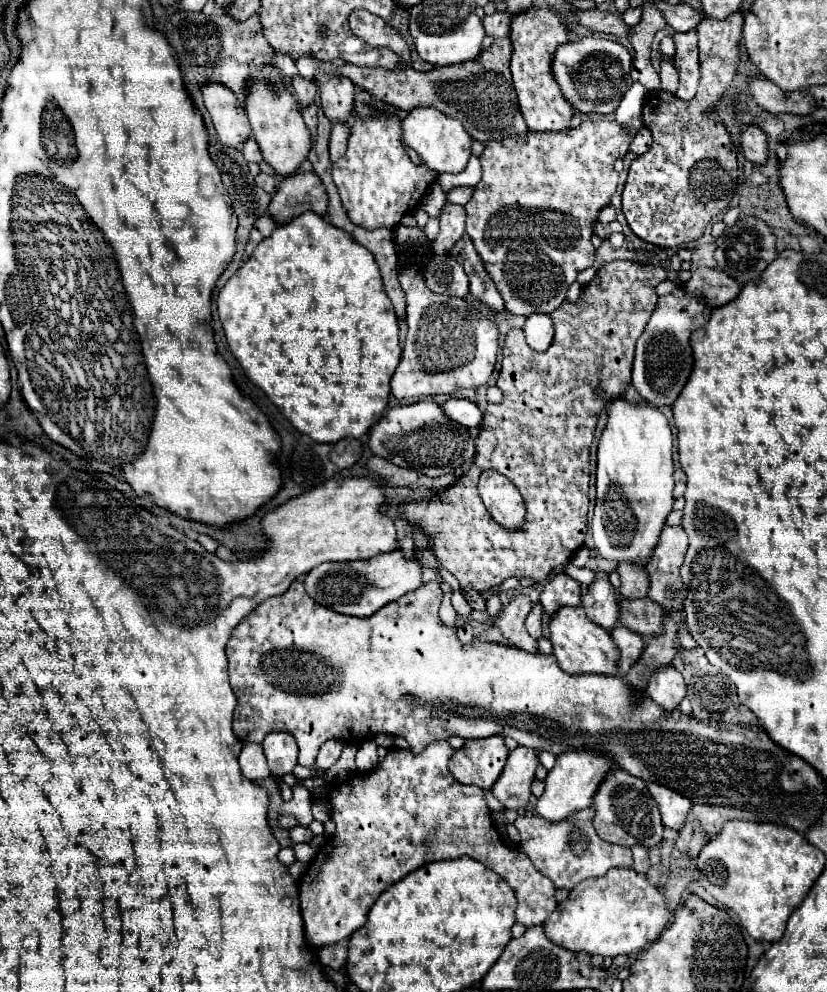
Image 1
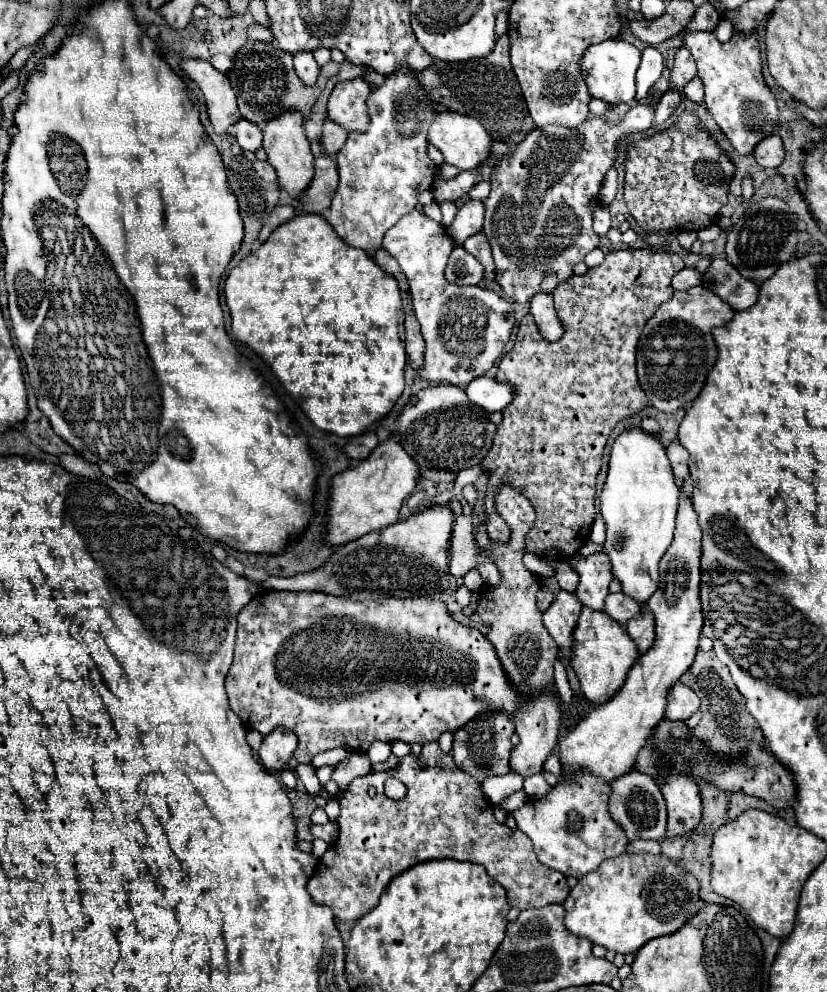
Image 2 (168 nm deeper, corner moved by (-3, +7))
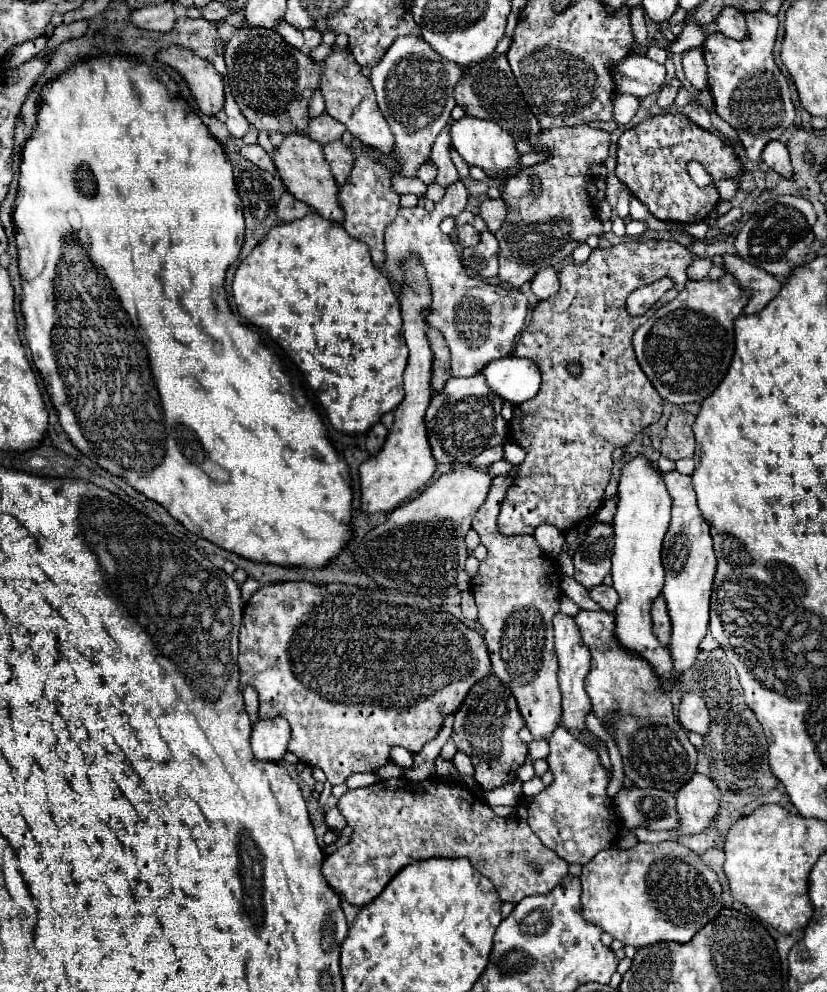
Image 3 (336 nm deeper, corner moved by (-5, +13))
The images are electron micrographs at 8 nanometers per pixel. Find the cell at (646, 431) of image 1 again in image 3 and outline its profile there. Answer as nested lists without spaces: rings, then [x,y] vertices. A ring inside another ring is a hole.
[[[644,456],[632,458],[624,464],[620,484],[618,484],[618,510],[614,516],[614,556],[612,556],[612,578],[614,578],[614,590],[620,596],[620,602],[614,610],[616,616],[616,628],[614,636],[618,644],[648,660],[654,672],[660,678],[672,678],[674,676],[674,664],[670,650],[666,650],[654,630],[652,630],[652,602],[660,596],[664,586],[664,568],[660,560],[660,548],[666,534],[666,528],[670,524],[670,494],[666,492],[666,486],[662,484],[660,472],[648,462]]]

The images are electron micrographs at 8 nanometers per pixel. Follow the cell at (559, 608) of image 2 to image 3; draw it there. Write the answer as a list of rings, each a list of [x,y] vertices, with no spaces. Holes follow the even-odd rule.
[[[556,614],[554,616],[554,636],[556,636],[556,654],[558,654],[558,662],[560,662],[560,688],[562,688],[562,726],[568,728],[568,732],[584,742],[586,746],[596,746],[596,736],[586,730],[586,716],[590,714],[592,706],[590,706],[590,698],[584,690],[584,680],[590,672],[590,652],[586,648],[586,644],[582,644],[582,636],[578,636],[578,628],[572,616],[564,616],[564,614]]]

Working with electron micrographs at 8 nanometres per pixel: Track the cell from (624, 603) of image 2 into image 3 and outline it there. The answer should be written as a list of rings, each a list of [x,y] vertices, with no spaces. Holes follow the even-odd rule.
[[[604,584],[594,586],[594,588],[590,588],[588,592],[590,592],[590,598],[592,598],[594,602],[598,602],[606,612],[612,612],[612,610],[616,608],[616,604],[618,604],[618,594],[616,594],[612,588],[604,586]]]

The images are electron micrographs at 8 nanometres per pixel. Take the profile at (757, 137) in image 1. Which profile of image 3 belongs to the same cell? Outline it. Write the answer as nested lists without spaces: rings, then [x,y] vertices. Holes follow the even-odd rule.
[[[772,140],[770,144],[766,144],[764,152],[762,152],[762,162],[772,168],[774,172],[778,172],[780,176],[792,180],[794,178],[794,168],[790,164],[790,156],[788,156],[788,148],[786,144],[782,144],[780,140]]]

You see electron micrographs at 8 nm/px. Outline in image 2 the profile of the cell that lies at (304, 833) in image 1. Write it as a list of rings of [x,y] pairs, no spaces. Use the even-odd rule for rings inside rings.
[[[328,822],[328,824],[324,824],[324,826],[318,826],[318,824],[310,824],[310,834],[312,834],[314,838],[322,838],[324,842],[332,844],[332,842],[336,842],[338,826],[336,826],[336,822]]]

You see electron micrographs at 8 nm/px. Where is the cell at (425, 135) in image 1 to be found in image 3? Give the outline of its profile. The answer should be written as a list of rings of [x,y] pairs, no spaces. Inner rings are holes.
[[[466,116],[450,124],[450,136],[452,136],[452,146],[458,150],[458,154],[470,166],[482,168],[488,178],[498,178],[500,174],[516,176],[520,172],[520,152],[516,150],[516,140],[506,130],[502,130],[496,122],[486,122]]]

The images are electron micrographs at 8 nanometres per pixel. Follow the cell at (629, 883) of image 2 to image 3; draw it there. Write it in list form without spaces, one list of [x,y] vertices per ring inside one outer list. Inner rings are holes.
[[[678,842],[636,844],[628,850],[602,850],[582,868],[582,916],[610,932],[616,940],[642,948],[654,942],[686,944],[724,908],[722,886],[712,868],[708,868],[696,852]]]

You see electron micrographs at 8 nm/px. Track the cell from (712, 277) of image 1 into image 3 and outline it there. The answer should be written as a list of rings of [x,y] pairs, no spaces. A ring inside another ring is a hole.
[[[724,256],[724,266],[728,272],[734,272],[736,280],[742,282],[742,288],[750,288],[752,298],[744,308],[744,314],[760,312],[774,296],[778,296],[782,284],[762,268],[756,268],[744,262],[740,256]]]

